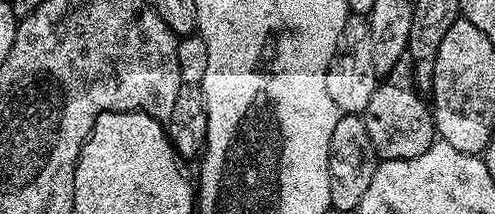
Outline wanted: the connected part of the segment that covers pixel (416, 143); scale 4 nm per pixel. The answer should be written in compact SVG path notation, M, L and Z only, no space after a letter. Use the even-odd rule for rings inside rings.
M406 54L397 58L391 73L376 83L369 98L369 106L365 106L361 115L365 130L369 130L369 142L373 142L373 150L379 160L417 158L417 154L425 154L425 150L429 150L429 146L436 143L437 133L432 109L415 87L413 62Z

